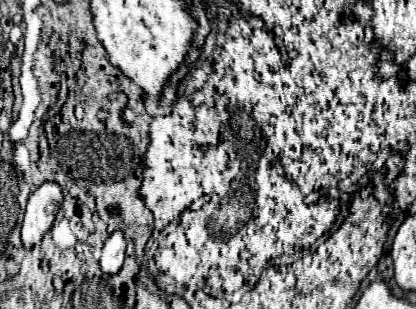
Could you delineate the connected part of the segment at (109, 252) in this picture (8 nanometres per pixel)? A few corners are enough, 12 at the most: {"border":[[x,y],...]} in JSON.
{"border":[[115,230],[103,244],[101,270],[117,274],[125,258],[125,236]]}

